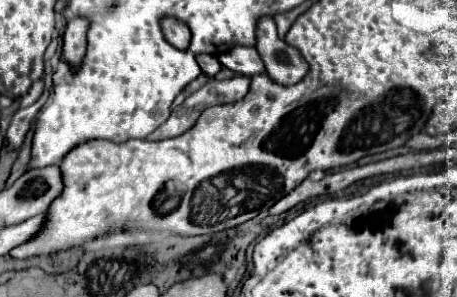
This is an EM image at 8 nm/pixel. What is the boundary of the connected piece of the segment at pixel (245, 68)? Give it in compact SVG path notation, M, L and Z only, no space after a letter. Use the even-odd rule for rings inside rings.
M235 47L229 53L223 53L219 57L219 61L221 61L221 65L229 67L231 71L249 75L249 77L265 71L265 65L255 47Z

